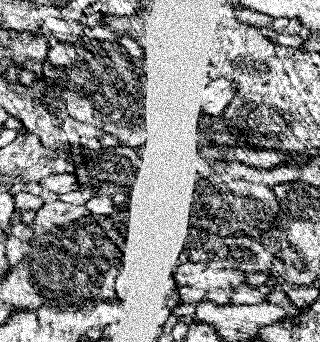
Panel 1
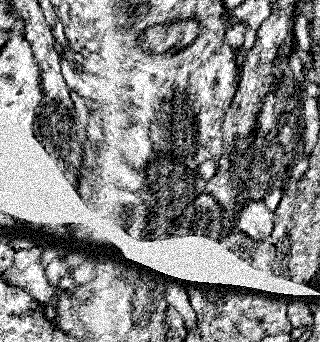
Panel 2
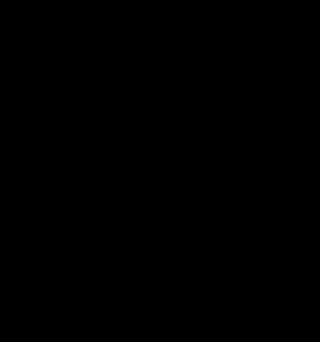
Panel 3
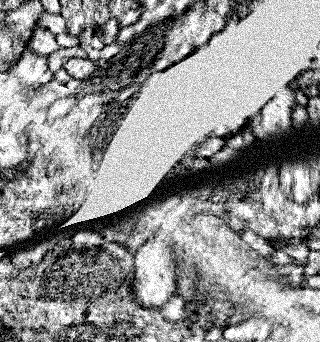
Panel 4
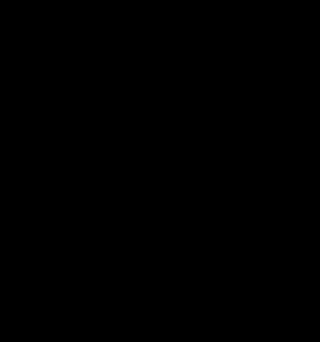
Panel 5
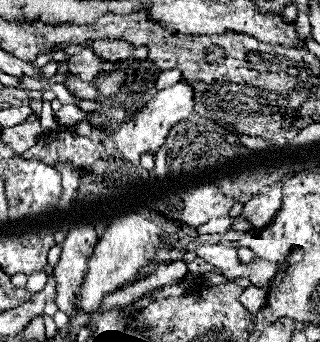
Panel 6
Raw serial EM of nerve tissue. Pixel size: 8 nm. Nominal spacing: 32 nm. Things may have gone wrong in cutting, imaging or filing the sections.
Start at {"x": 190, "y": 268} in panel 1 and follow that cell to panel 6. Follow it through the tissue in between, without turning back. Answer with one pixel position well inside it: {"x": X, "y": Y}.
{"x": 207, "y": 204}

